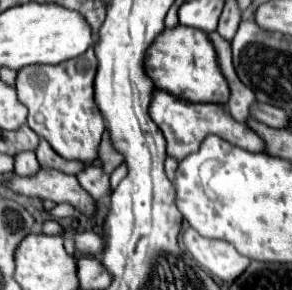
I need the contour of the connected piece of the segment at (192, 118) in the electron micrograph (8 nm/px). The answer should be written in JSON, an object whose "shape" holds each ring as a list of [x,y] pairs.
{"shape":[[[155,91],[151,95],[151,109],[149,109],[151,119],[155,121],[155,125],[161,129],[161,133],[167,139],[167,155],[183,161],[183,157],[191,155],[195,149],[199,149],[199,145],[203,143],[207,133],[213,133],[221,139],[225,139],[231,145],[237,145],[241,149],[253,151],[253,153],[261,153],[265,151],[265,143],[245,125],[235,121],[227,111],[223,111],[217,105],[199,105],[199,103],[191,103],[191,101],[183,101],[183,99],[175,99],[171,93],[167,91]]]}

